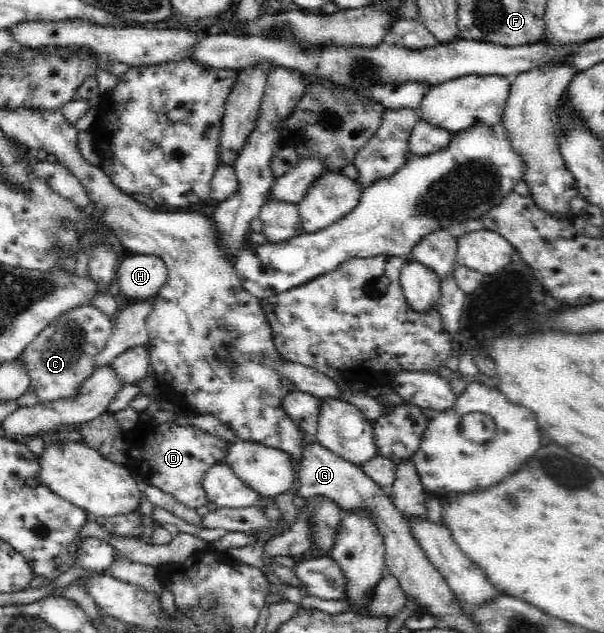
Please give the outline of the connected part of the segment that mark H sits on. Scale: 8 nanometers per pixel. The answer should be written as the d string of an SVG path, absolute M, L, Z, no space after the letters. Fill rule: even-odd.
M128 255L118 267L117 281L126 297L152 297L168 281L166 264L156 255Z

